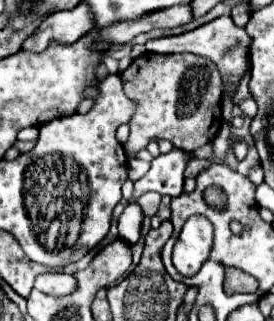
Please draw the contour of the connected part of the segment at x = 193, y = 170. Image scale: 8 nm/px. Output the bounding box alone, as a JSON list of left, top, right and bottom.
[184,158,210,178]

